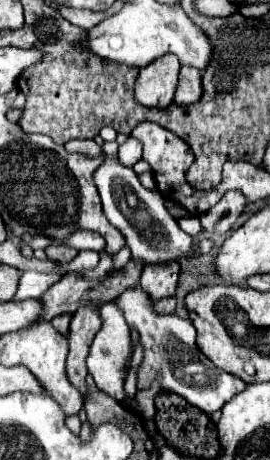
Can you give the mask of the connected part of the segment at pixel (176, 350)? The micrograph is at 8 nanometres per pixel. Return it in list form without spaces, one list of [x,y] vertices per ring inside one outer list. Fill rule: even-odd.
[[[128,287],[114,299],[114,305],[122,311],[128,327],[138,331],[140,345],[144,349],[142,363],[136,369],[138,389],[150,389],[154,381],[158,381],[162,391],[170,391],[182,395],[188,403],[202,407],[208,415],[222,409],[246,383],[222,369],[218,369],[206,355],[200,353],[196,345],[196,329],[190,319],[182,319],[176,313],[160,315],[154,311],[154,301],[142,287]]]

